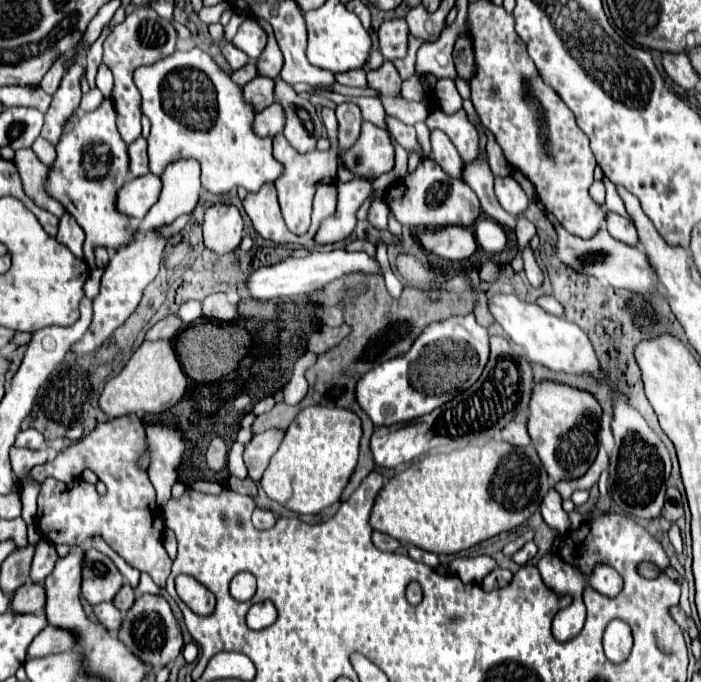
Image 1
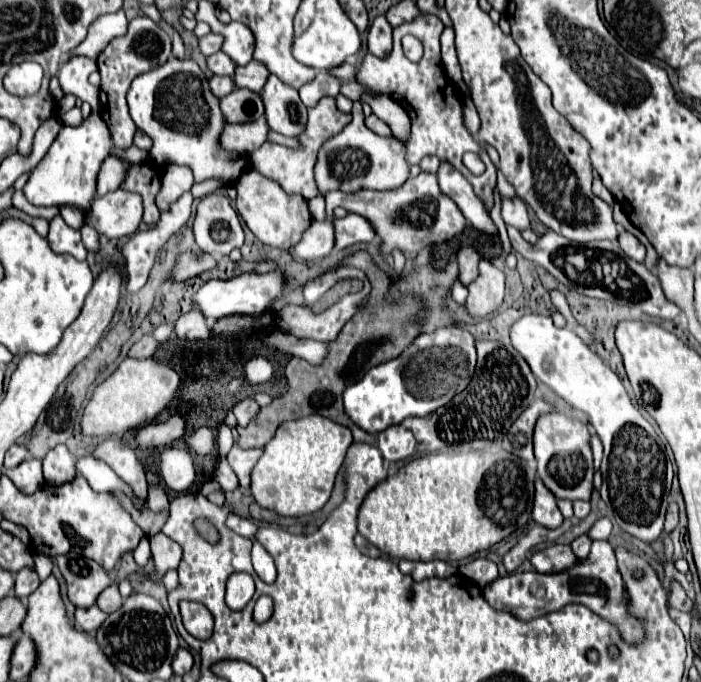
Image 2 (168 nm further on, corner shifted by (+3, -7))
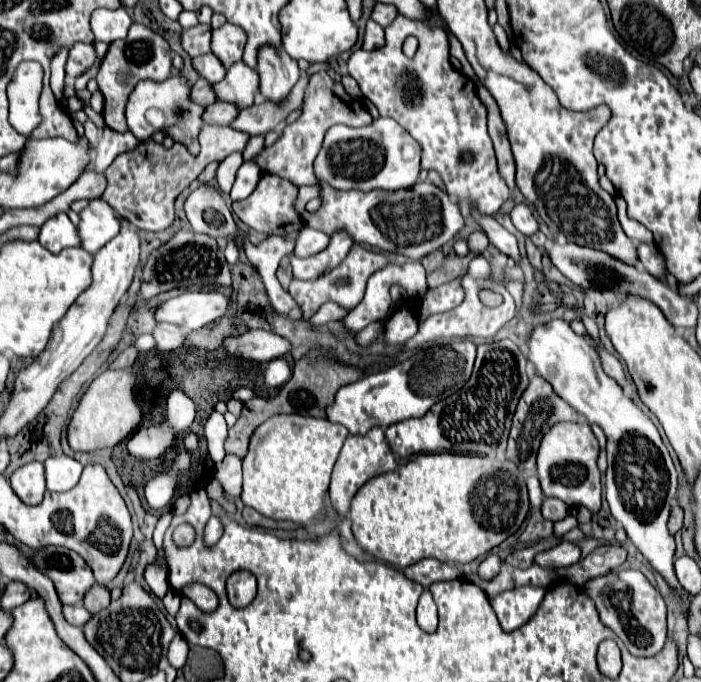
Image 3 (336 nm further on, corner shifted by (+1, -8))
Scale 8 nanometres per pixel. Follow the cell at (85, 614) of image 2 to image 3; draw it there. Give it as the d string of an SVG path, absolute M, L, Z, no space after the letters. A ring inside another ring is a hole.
M81 604L63 606L63 616L65 616L65 620L67 620L69 624L73 624L73 626L83 626L83 624L91 618L91 614L89 614Z

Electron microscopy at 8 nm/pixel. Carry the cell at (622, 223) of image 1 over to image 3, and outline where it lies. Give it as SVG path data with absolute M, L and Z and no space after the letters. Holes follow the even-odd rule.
M639 244L637 248L639 252L639 262L645 266L645 270L649 274L653 274L655 278L665 278L667 266L665 266L665 256L661 254L661 250L655 244Z

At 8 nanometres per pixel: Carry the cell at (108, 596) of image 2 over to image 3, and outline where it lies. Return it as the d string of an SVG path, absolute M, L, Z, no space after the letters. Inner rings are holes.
M99 584L91 586L91 588L87 590L87 594L83 596L83 606L85 606L91 614L95 614L95 612L107 608L109 602L111 602L109 590L107 590L105 586L99 586Z

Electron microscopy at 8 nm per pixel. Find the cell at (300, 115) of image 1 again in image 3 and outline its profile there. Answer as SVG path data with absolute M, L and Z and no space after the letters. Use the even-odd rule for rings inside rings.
M271 44L259 48L255 70L261 78L261 92L277 104L283 102L283 98L299 80L297 62L291 56L287 56L287 52Z

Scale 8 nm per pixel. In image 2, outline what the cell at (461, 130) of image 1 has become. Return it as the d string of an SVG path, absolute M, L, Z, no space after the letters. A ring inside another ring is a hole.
M421 15L413 23L403 23L401 27L395 27L393 31L393 51L385 59L377 59L375 55L367 55L363 65L357 71L357 81L377 93L385 93L391 99L395 99L411 117L411 139L407 145L407 159L411 165L417 165L423 155L437 155L439 159L445 159L453 163L473 185L475 193L487 203L491 209L493 205L493 187L495 187L495 165L491 163L489 155L481 151L479 143L471 137L471 133L463 127L463 113L461 113L461 93L455 87L455 83L445 75L443 63L441 63L441 53L439 53L439 35L443 31L443 23L435 15ZM403 35L413 35L417 37L425 53L419 63L411 63L403 55L401 39ZM475 151L481 155L485 163L485 173L483 175L473 175L465 165L463 165L463 153Z

